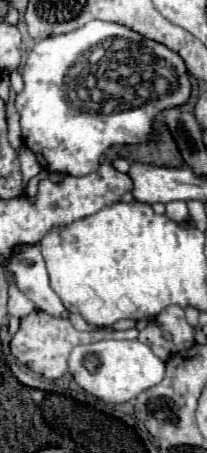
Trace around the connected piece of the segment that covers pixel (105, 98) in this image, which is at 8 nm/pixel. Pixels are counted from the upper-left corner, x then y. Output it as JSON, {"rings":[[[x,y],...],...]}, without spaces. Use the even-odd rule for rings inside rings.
{"rings":[[[90,21],[86,23],[84,27],[76,29],[76,31],[70,31],[70,33],[64,33],[64,35],[52,35],[52,37],[46,37],[42,41],[38,41],[34,45],[34,49],[30,51],[28,59],[26,59],[26,65],[24,65],[24,71],[22,71],[22,79],[24,79],[24,89],[16,95],[16,111],[20,113],[20,129],[22,129],[22,141],[24,145],[36,155],[38,163],[42,165],[42,169],[46,171],[56,171],[56,173],[64,173],[64,175],[74,175],[74,177],[82,177],[82,175],[88,175],[88,173],[94,173],[98,171],[100,167],[100,155],[110,147],[110,145],[124,145],[124,143],[142,143],[150,137],[150,129],[152,129],[152,121],[154,117],[162,111],[162,107],[174,107],[174,105],[182,105],[188,95],[190,95],[190,79],[188,79],[188,71],[184,67],[184,61],[178,53],[174,53],[172,49],[152,41],[152,39],[146,39],[144,35],[120,25],[120,23],[112,23],[112,21]],[[76,77],[80,79],[82,83],[82,77],[90,77],[92,79],[92,95],[78,95],[74,89],[76,89]]]}

